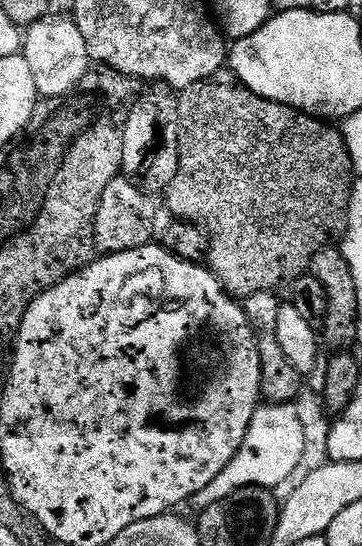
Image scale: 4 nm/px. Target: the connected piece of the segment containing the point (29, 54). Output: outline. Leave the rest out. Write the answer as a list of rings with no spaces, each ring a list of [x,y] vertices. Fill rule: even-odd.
[[[43,18],[29,25],[24,32],[21,55],[26,57],[39,97],[67,96],[91,71],[92,61],[84,34],[70,18]]]

